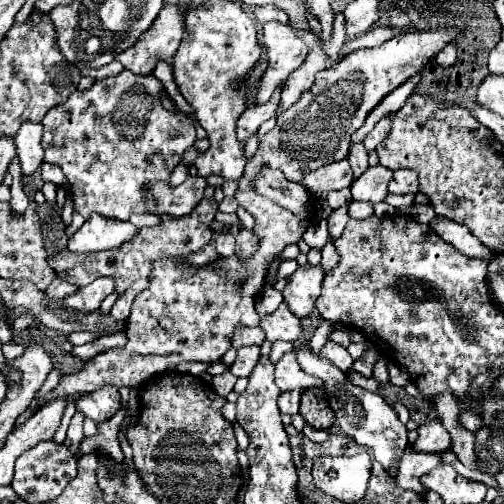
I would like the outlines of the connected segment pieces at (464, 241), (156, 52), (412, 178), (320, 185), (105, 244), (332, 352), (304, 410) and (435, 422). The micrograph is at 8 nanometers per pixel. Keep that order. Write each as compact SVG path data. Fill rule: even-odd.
M434 218L430 222L430 228L440 238L444 238L448 244L462 250L468 256L476 256L476 258L482 258L482 260L488 260L488 262L492 262L496 258L494 252L488 246L484 246L466 226L462 226L458 222L452 222L452 220L446 220L446 218Z
M166 4L150 30L146 30L132 48L120 52L116 60L120 60L124 68L134 74L152 74L156 60L166 60L178 50L186 32L184 16L184 4Z
M396 170L390 186L390 194L408 194L408 192L418 192L418 176L412 170Z
M348 160L332 162L322 168L316 168L314 172L306 172L302 178L302 184L308 186L310 194L316 198L326 198L330 190L340 190L352 184L352 170Z
M92 216L86 220L74 236L68 240L68 250L74 254L86 254L96 250L110 250L130 240L138 232L136 226L122 220L106 220L104 216Z
M328 340L324 344L324 348L320 350L320 356L326 356L334 364L338 364L338 368L344 370L344 372L348 372L352 368L352 364L354 364L354 358L350 356L350 352L344 346L340 346L340 344L332 342L332 340Z
M322 388L306 390L302 394L300 414L306 420L306 424L312 426L312 428L316 428L316 430L328 430L334 424L334 412L328 406L328 400L326 400L326 394L324 394ZM310 392L314 396L310 396Z
M432 418L418 428L418 440L414 442L414 450L420 452L444 452L450 448L452 436L444 428L440 418Z

